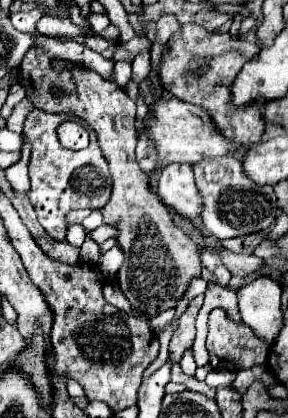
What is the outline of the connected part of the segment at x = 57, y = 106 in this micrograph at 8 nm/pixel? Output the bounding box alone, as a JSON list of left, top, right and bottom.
[21,44,201,314]

